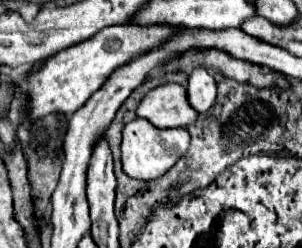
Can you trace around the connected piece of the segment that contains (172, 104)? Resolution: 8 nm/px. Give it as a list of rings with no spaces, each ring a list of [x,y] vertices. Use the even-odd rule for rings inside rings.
[[[166,83],[148,91],[138,103],[136,115],[160,129],[186,127],[198,117],[198,113],[188,105],[186,89],[178,83]]]

